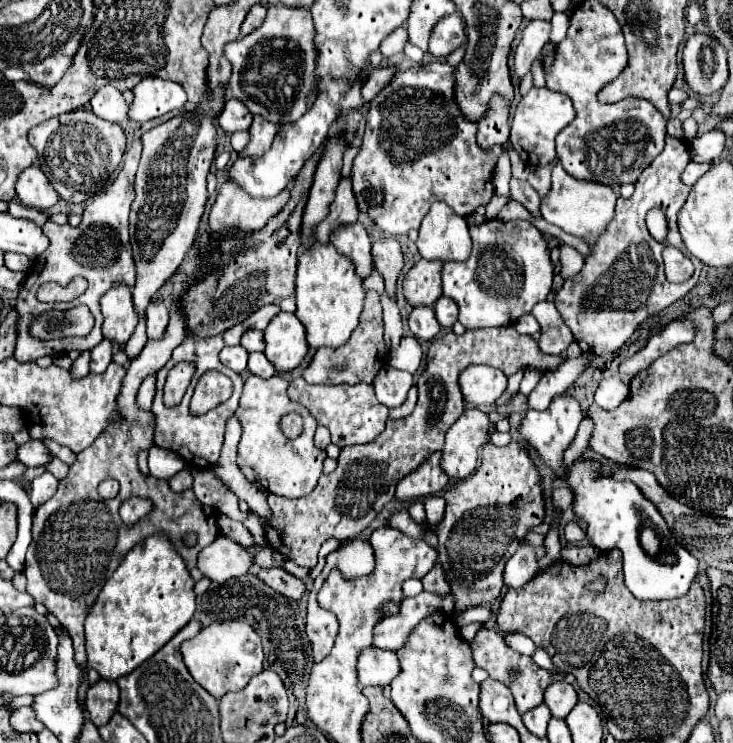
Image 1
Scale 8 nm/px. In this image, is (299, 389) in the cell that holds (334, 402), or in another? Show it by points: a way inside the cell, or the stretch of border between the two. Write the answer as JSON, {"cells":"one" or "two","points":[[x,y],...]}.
{"cells":"one","points":[[318,390]]}

